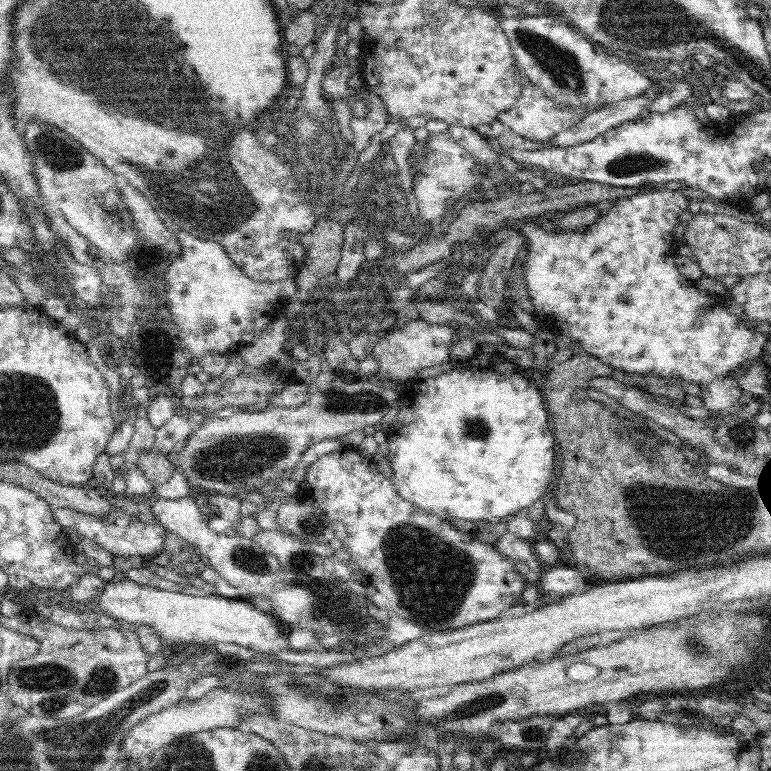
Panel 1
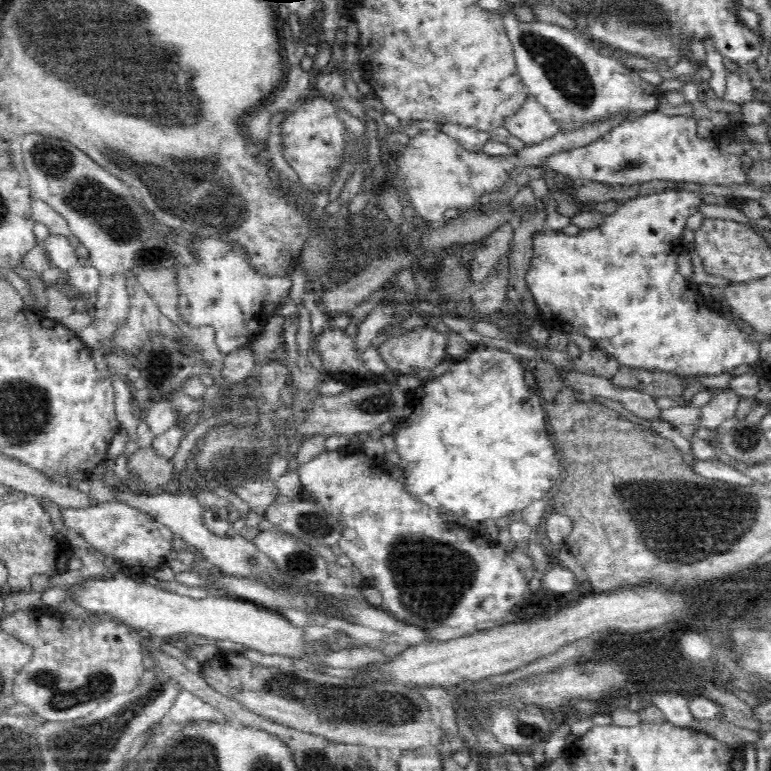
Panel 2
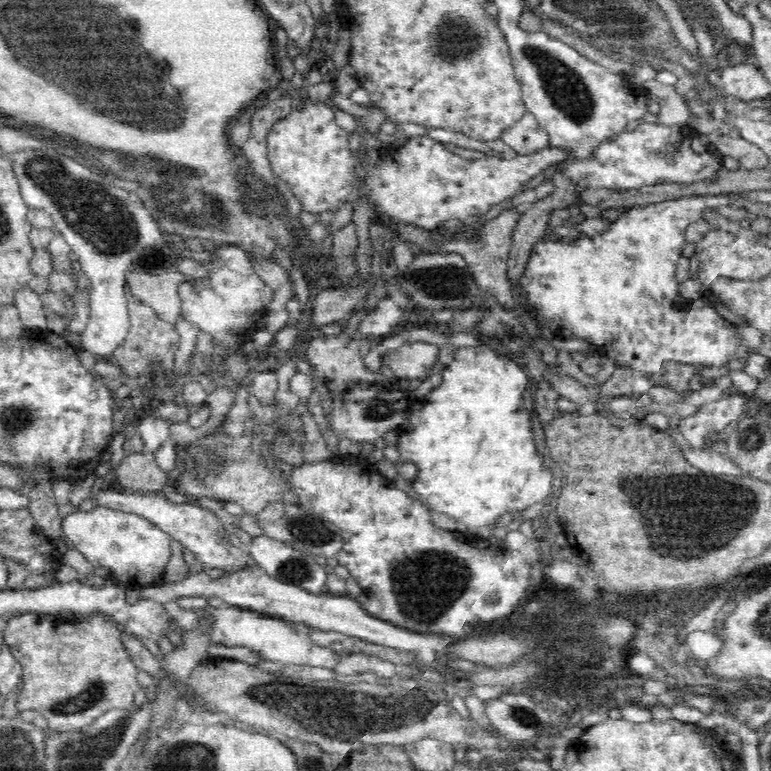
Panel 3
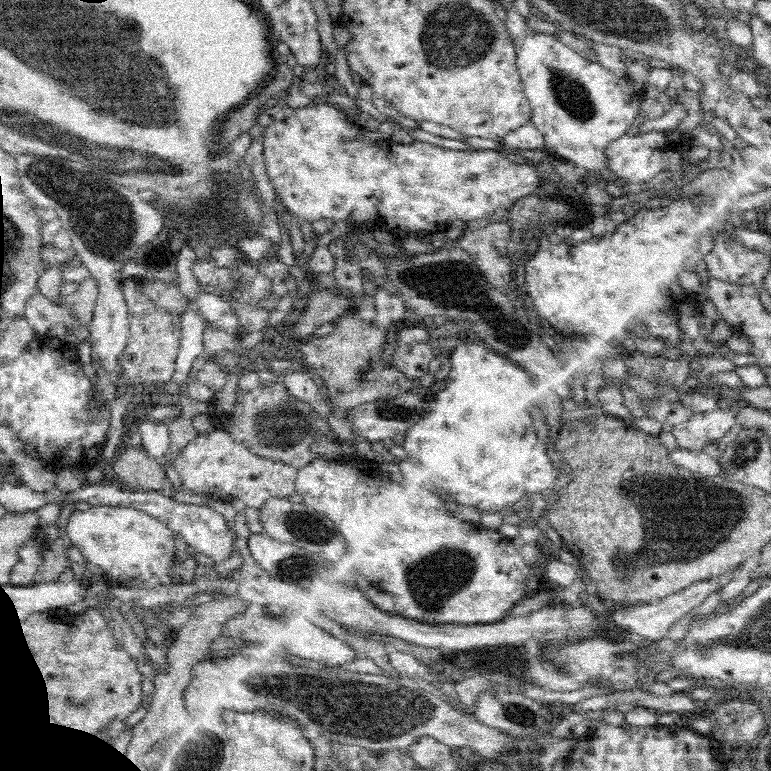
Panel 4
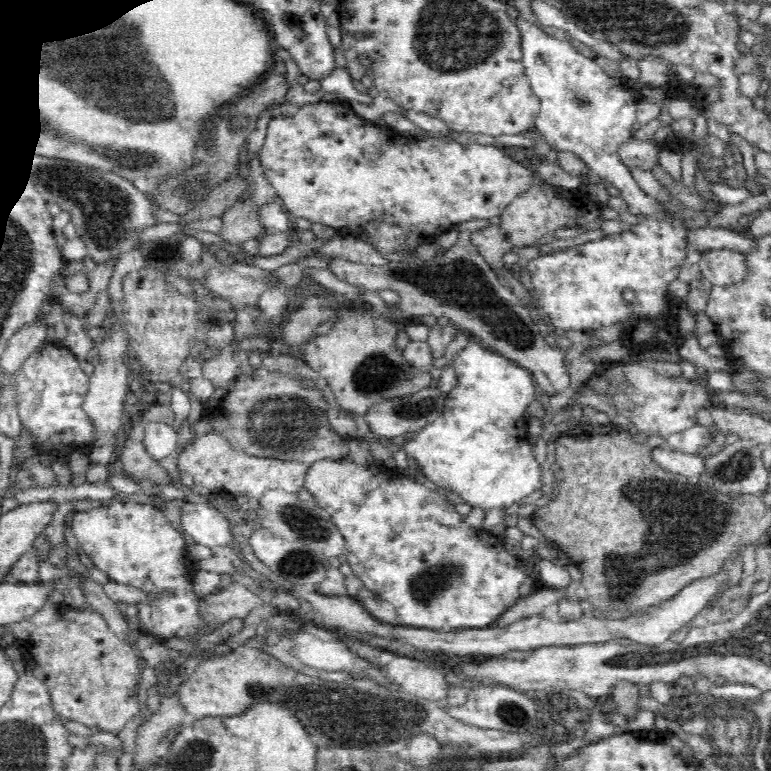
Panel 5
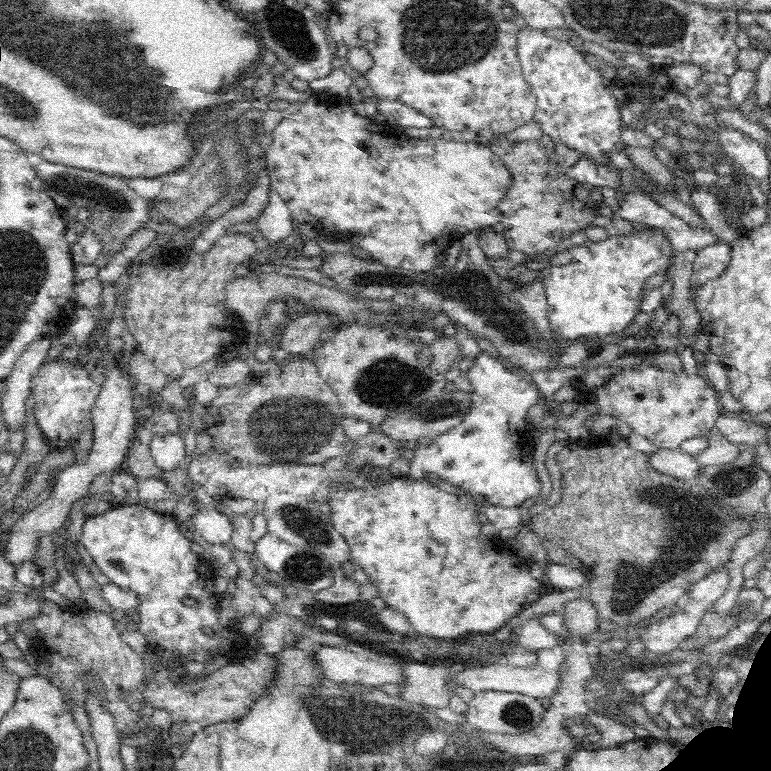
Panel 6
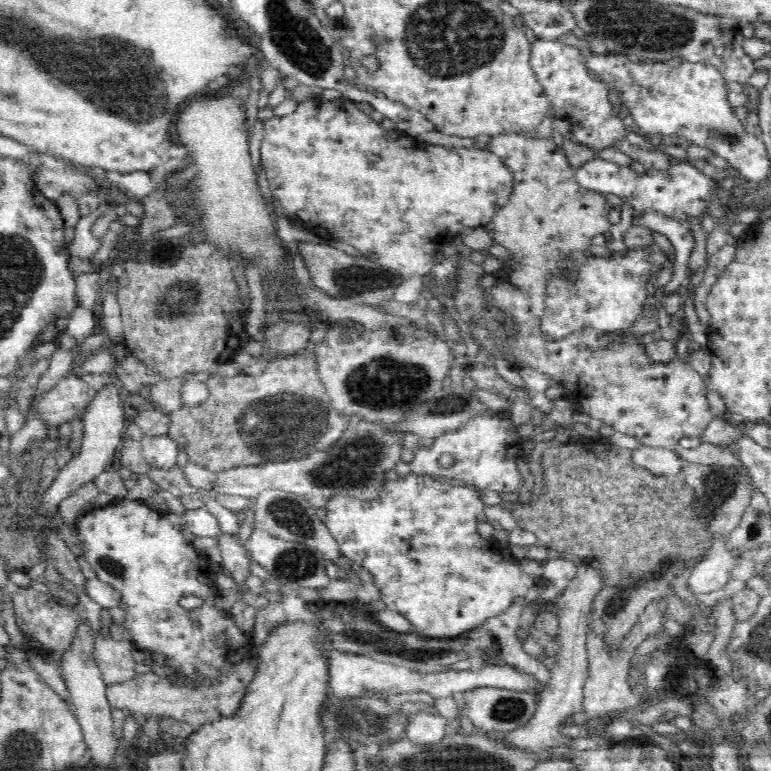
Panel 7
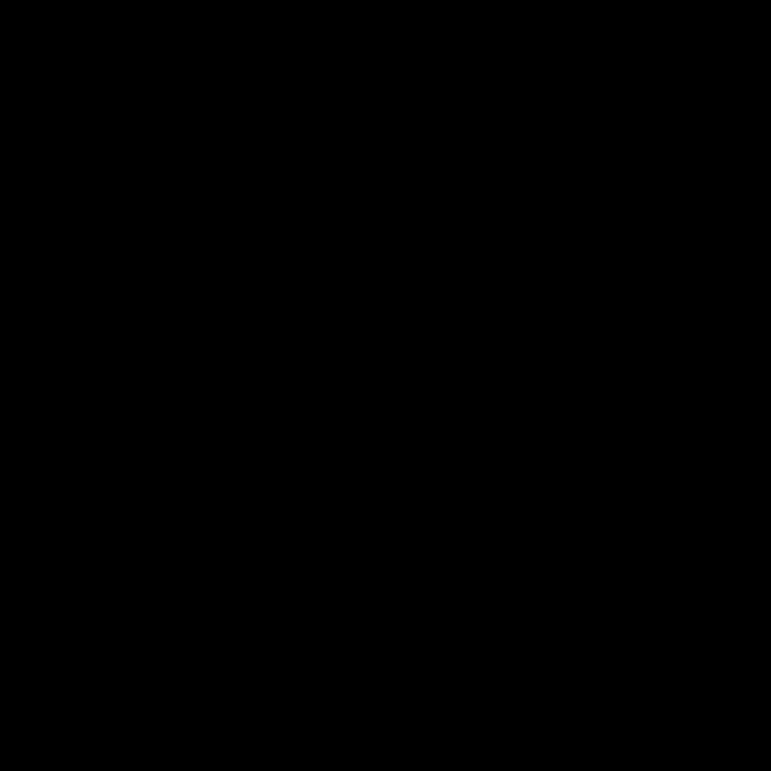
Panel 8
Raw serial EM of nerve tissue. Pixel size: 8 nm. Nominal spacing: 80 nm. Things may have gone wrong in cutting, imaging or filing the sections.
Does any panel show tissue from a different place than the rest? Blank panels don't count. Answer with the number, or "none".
none

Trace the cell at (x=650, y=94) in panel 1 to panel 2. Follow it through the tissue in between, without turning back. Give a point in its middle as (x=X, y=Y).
(x=438, y=174)

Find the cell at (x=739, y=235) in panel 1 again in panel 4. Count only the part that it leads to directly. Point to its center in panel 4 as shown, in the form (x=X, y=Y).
(x=730, y=261)

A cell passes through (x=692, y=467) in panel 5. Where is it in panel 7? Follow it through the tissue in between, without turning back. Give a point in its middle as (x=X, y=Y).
(x=664, y=461)

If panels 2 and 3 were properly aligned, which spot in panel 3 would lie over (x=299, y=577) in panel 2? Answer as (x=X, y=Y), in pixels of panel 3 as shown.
(x=294, y=583)

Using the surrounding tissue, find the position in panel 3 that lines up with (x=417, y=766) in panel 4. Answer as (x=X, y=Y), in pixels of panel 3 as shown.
(x=418, y=764)

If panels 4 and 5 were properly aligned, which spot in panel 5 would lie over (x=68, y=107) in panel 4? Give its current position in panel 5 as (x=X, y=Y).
(x=72, y=103)

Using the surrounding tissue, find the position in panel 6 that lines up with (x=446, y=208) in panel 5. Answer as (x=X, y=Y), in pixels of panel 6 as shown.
(x=454, y=212)

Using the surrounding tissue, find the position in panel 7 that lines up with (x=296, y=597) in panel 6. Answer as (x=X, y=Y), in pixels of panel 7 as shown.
(x=288, y=593)

